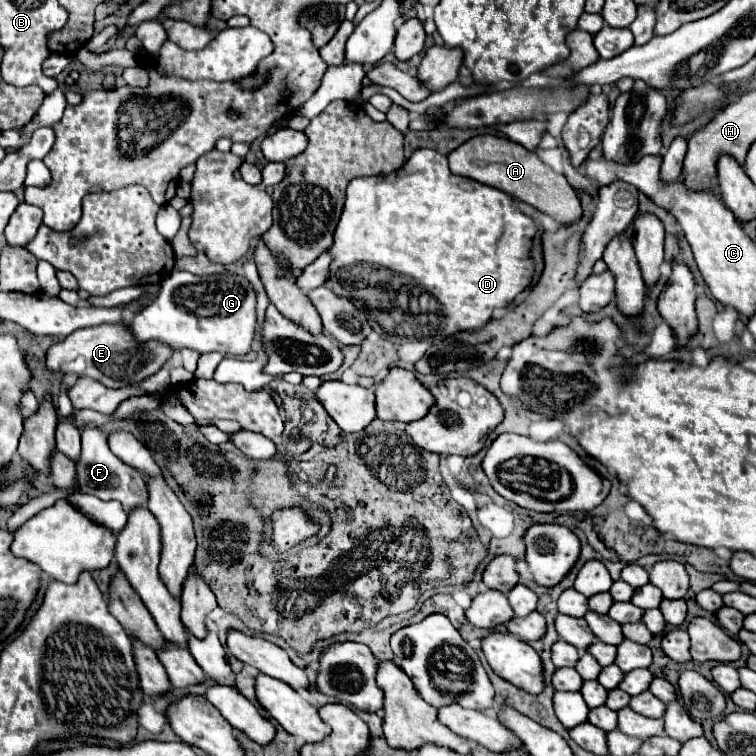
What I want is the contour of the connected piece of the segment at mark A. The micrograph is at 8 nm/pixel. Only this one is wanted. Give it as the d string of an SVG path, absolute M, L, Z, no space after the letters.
M488 134L474 136L468 142L464 142L462 146L458 146L448 156L448 160L450 160L450 170L454 174L472 178L472 180L492 186L492 188L498 188L498 190L510 194L512 198L522 200L522 202L530 204L532 208L552 216L562 226L570 226L582 218L580 198L572 190L572 186L566 182L564 174L554 172L550 166L546 166L536 156L536 152L528 152L524 146L520 146L508 138L488 136Z

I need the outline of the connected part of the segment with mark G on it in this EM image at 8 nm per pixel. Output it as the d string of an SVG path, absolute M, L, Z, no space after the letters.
M174 270L164 282L158 298L134 316L130 330L138 340L162 340L174 350L192 348L200 354L222 352L244 356L256 334L256 290L244 274L226 272L216 276L194 276Z

